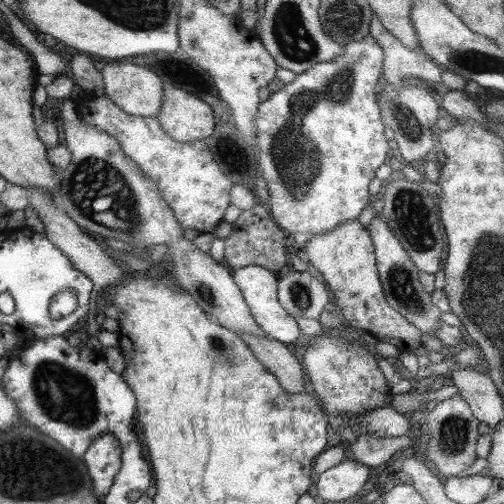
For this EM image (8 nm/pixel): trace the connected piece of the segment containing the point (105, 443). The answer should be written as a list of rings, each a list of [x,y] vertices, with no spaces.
[[[109,432],[97,436],[83,453],[83,462],[91,479],[92,495],[101,499],[115,486],[115,478],[121,467],[119,441]]]

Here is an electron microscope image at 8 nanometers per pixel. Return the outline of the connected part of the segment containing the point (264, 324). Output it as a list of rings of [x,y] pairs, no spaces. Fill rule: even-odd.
[[[249,265],[234,269],[232,279],[241,291],[241,296],[262,333],[284,345],[293,343],[300,334],[300,328],[294,318],[289,316],[278,303],[276,290],[279,278],[276,274],[262,266]]]

